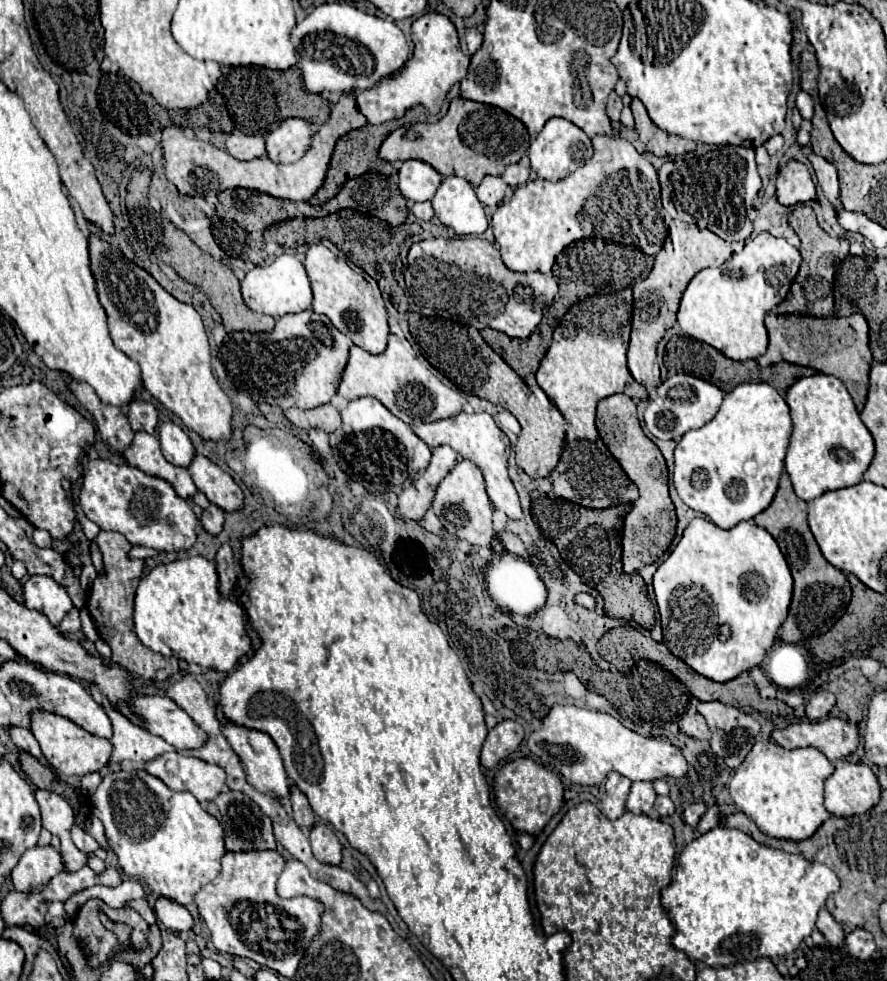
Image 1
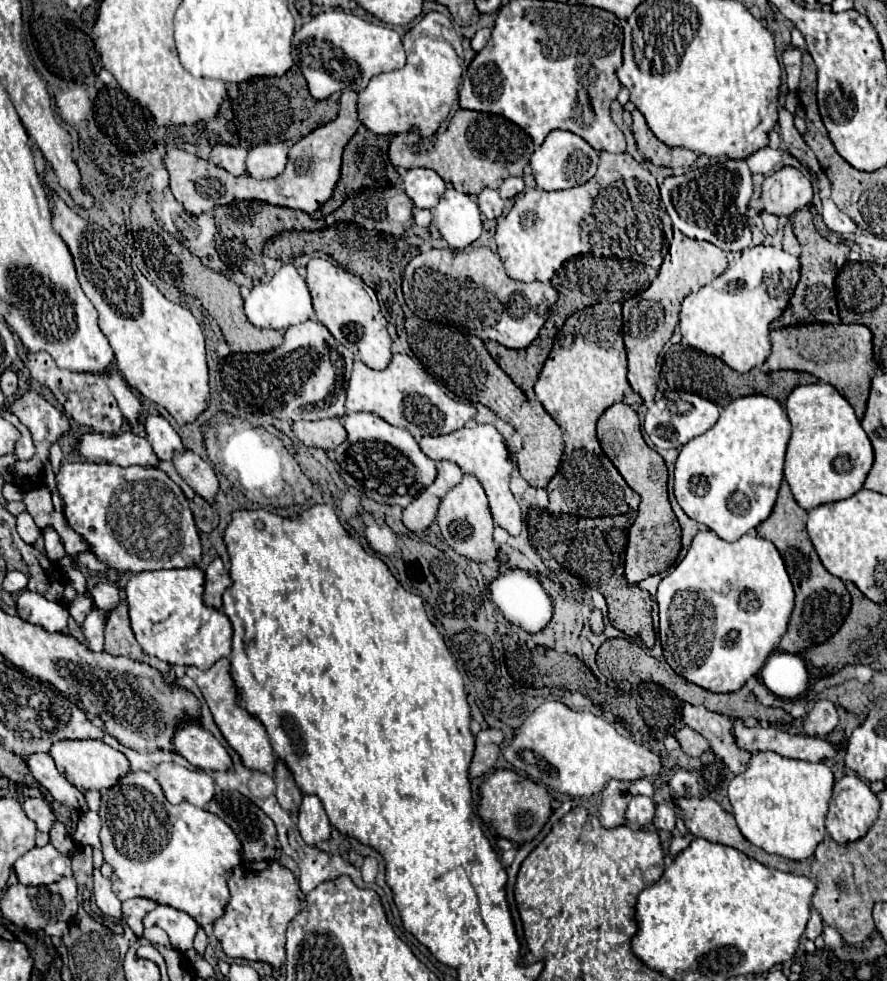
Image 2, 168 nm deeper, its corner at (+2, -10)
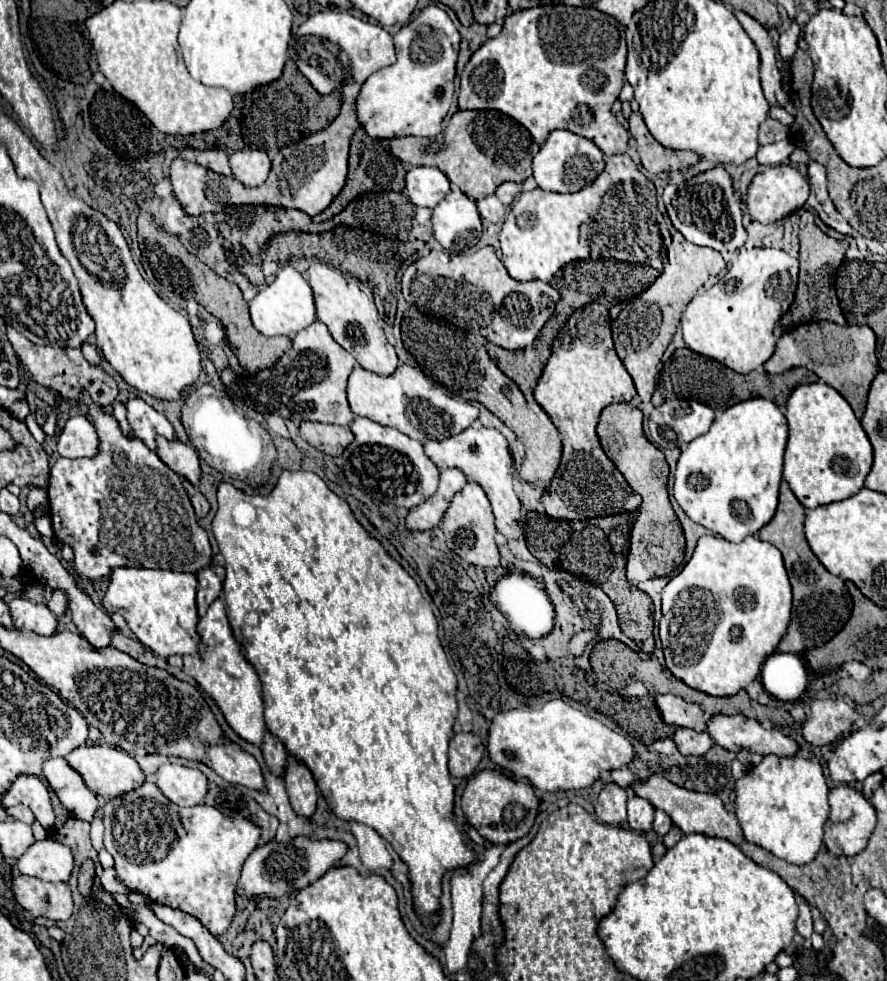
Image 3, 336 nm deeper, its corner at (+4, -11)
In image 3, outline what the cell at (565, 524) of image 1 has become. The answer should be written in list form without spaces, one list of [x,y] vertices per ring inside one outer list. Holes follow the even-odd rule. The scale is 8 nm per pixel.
[[[540,513],[526,515],[526,543],[530,553],[542,561],[550,569],[564,569],[582,577],[584,581],[600,587],[614,603],[620,629],[626,637],[636,641],[644,653],[654,651],[654,617],[652,617],[652,599],[628,583],[626,579],[626,553],[630,545],[630,529],[636,521],[634,513],[620,513],[612,517],[596,517],[584,521],[566,521],[566,519],[552,519]]]

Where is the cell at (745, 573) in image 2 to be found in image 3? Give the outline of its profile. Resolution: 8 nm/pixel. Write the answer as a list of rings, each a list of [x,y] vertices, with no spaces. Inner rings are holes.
[[[716,535],[700,537],[692,559],[662,589],[660,641],[666,667],[676,679],[696,691],[716,697],[736,695],[758,677],[764,659],[776,651],[790,623],[792,601],[792,587],[782,555],[772,543],[756,535],[746,537],[742,543],[730,543]]]

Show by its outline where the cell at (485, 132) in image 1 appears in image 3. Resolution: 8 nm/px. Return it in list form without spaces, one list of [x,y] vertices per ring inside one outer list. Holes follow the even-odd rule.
[[[456,111],[448,127],[434,139],[426,137],[396,137],[390,141],[390,151],[404,165],[438,167],[450,183],[472,199],[488,197],[506,181],[522,183],[532,175],[532,159],[538,153],[538,143],[528,129],[498,111]]]

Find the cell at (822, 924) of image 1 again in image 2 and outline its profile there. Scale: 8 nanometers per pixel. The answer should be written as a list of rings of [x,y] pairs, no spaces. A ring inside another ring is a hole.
[[[812,908],[812,912],[810,912],[810,920],[808,920],[808,926],[806,926],[804,936],[806,936],[808,940],[814,940],[814,938],[820,936],[820,934],[822,934],[822,918],[820,918],[820,914]]]

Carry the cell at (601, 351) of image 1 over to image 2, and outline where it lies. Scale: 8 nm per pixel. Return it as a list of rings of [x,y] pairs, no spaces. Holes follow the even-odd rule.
[[[598,302],[594,306],[588,306],[584,310],[574,312],[558,332],[552,352],[548,360],[544,362],[544,368],[540,372],[540,378],[534,386],[534,392],[546,412],[556,420],[556,424],[564,432],[564,460],[560,462],[558,472],[548,484],[548,496],[550,512],[566,512],[574,516],[588,516],[588,518],[598,518],[598,516],[618,516],[626,514],[638,508],[640,496],[624,482],[616,466],[608,460],[608,456],[602,454],[600,442],[596,438],[596,422],[602,416],[606,408],[610,408],[614,402],[624,402],[624,404],[642,404],[642,398],[630,388],[628,378],[626,378],[626,350],[624,350],[624,338],[622,338],[622,306],[608,304],[608,302]]]

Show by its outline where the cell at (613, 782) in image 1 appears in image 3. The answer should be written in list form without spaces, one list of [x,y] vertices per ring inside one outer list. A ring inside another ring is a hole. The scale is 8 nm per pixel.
[[[608,783],[596,803],[596,819],[606,825],[620,825],[626,821],[626,799],[628,793],[616,783]]]

